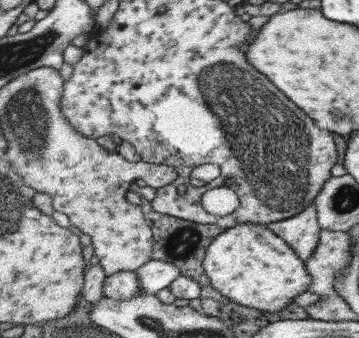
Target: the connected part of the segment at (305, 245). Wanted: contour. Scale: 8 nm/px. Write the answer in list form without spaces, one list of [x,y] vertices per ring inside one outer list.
[[[313,202],[300,213],[282,221],[264,224],[264,227],[280,237],[303,263],[308,262],[316,250],[321,233],[316,221],[316,209],[314,209]]]

